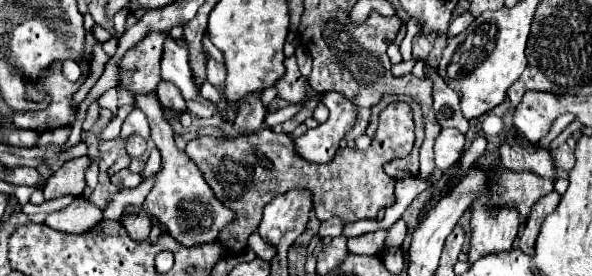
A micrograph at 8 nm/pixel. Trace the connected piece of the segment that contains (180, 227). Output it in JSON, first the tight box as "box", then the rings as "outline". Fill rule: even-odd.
{"box":[135,91,233,247],"outline":[[[153,91],[153,95],[135,95],[135,105],[147,115],[151,125],[151,139],[161,151],[161,171],[143,203],[145,213],[157,217],[169,229],[169,235],[185,247],[197,243],[213,243],[217,239],[217,233],[233,219],[233,213],[225,205],[221,205],[221,201],[217,201],[211,187],[205,183],[201,171],[189,161],[185,151],[179,151],[175,147],[173,129],[167,121],[161,101],[157,99],[157,93]]]}

